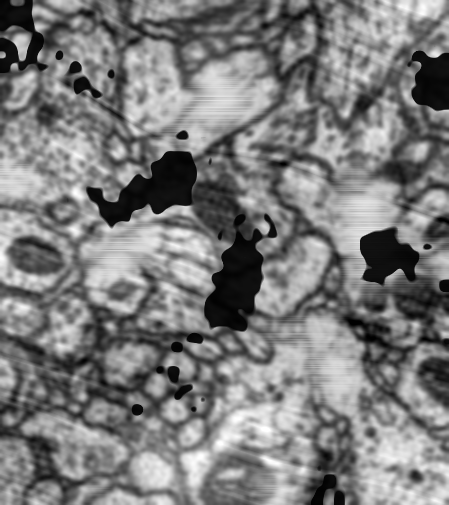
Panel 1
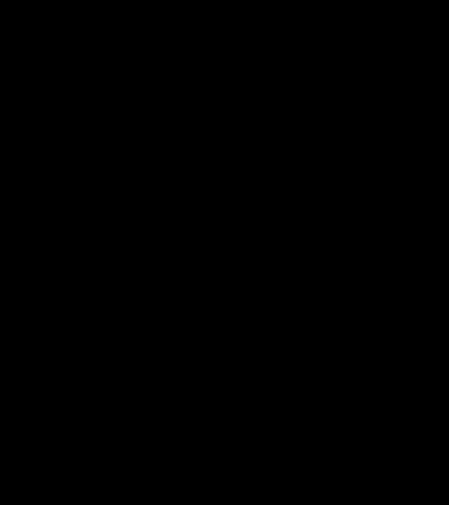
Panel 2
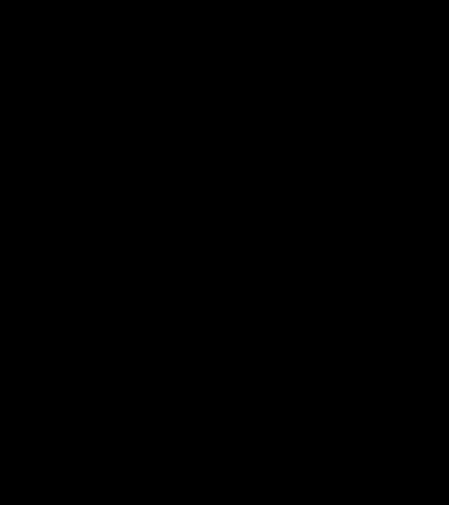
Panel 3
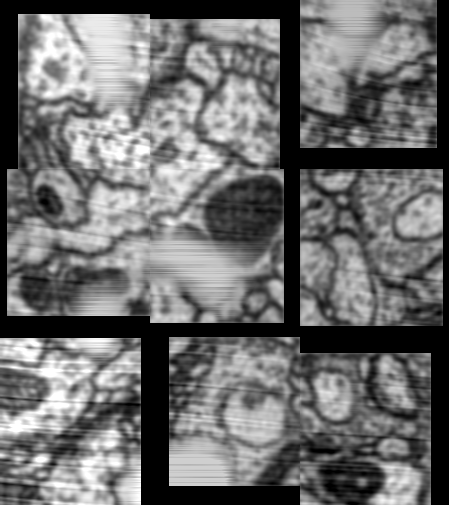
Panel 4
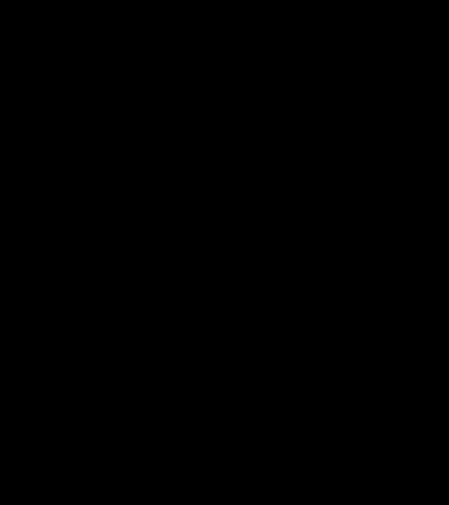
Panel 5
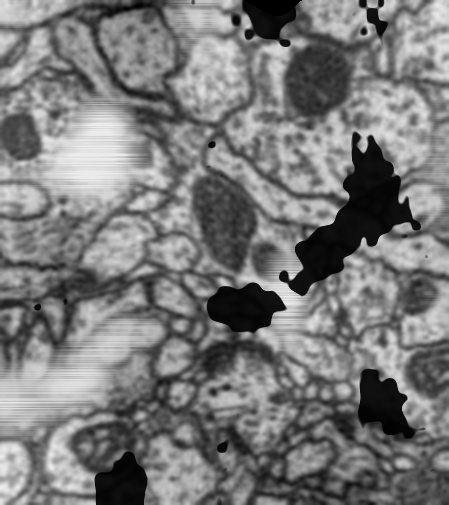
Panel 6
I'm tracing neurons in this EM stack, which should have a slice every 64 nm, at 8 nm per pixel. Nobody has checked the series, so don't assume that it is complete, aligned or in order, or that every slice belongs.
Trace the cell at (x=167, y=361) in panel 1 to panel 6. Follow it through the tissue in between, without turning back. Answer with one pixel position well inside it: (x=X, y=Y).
(x=150, y=332)

